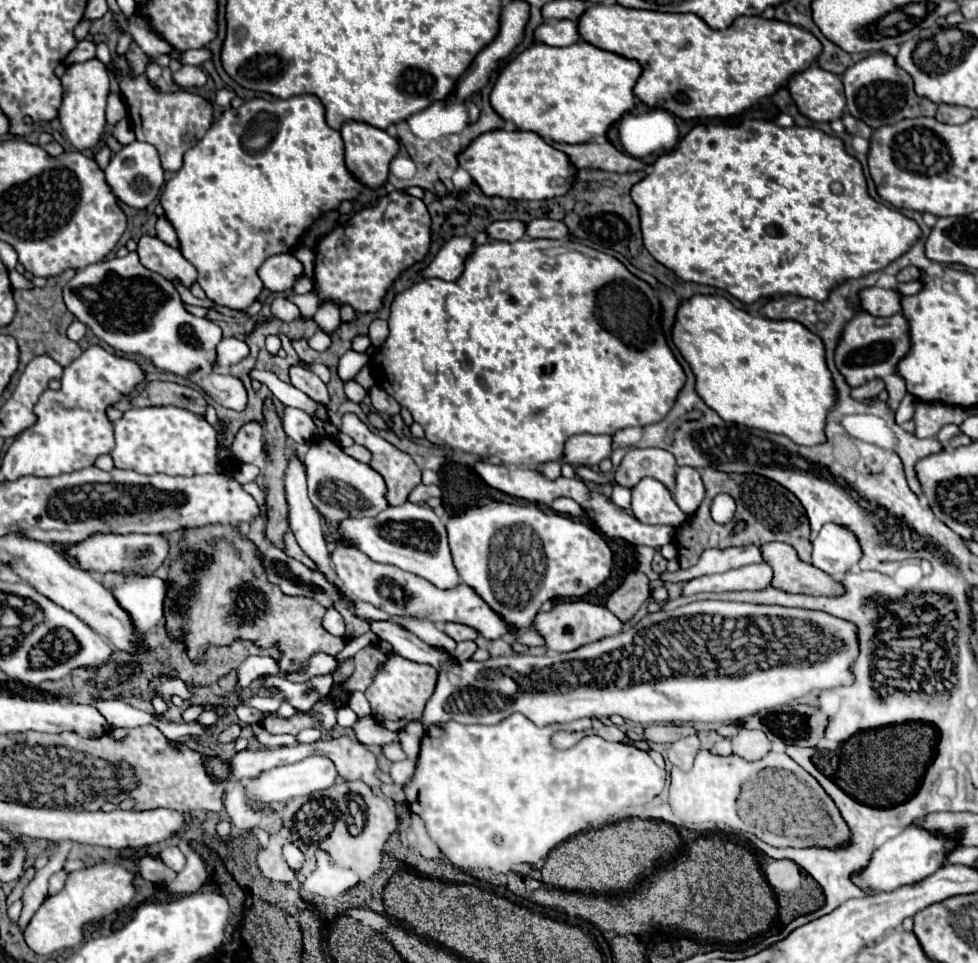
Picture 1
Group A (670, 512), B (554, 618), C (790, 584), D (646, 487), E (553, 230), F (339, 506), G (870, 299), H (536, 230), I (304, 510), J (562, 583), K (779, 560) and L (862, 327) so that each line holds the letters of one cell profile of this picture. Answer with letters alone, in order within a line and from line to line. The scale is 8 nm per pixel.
A D
B
C K
E H
F
G
I
J
L

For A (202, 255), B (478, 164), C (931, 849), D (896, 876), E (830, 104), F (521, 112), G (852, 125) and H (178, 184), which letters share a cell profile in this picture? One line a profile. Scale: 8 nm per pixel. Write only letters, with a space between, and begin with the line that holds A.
A H
B
C D
E
F
G

